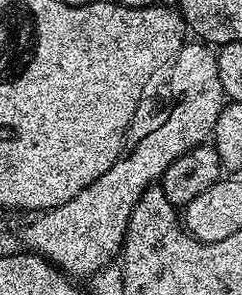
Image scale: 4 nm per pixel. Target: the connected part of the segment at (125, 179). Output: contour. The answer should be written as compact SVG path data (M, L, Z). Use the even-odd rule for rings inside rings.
M198 39L183 44L169 66L171 106L167 114L160 121L140 120L132 124L123 141L123 150L101 179L73 195L69 203L61 203L61 207L32 216L31 222L23 229L23 239L21 235L24 250L38 253L72 279L91 279L112 264L111 257L120 256L129 215L137 199L141 199L143 192L162 178L163 172L178 157L204 144L215 132L217 115L221 115L225 104L215 55L212 46Z

